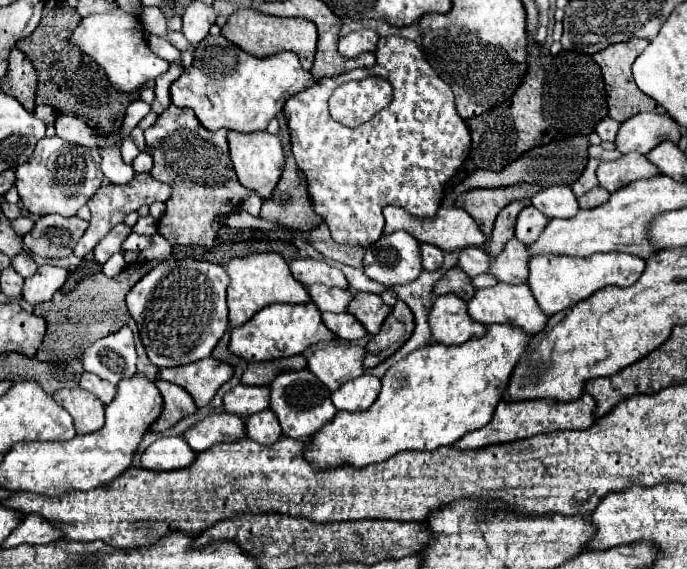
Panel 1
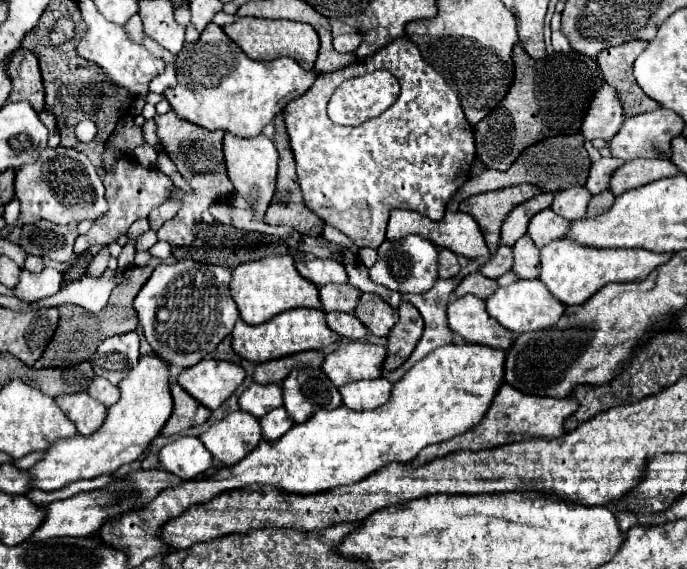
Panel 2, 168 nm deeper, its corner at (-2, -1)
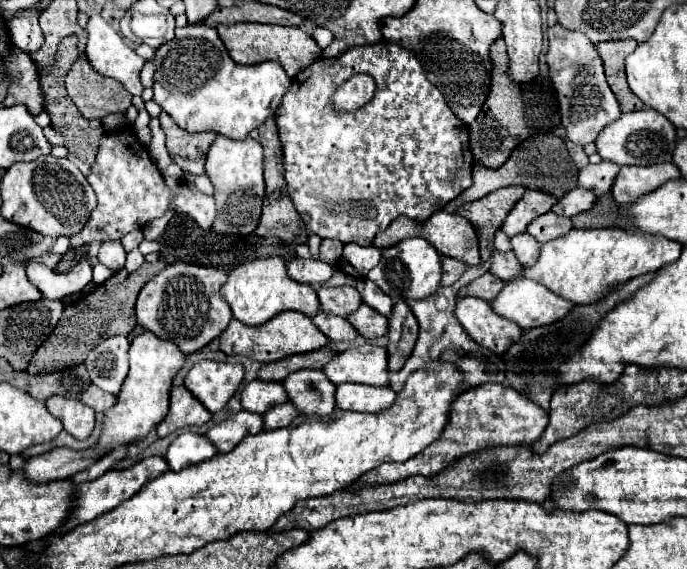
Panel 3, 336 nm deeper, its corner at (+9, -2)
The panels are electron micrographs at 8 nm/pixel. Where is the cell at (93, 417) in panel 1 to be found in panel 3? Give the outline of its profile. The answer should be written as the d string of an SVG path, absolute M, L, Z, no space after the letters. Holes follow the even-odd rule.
M53 395L47 399L47 409L53 417L61 419L67 433L71 433L75 439L85 441L93 429L95 429L95 411L77 401L77 399L63 399L59 395Z

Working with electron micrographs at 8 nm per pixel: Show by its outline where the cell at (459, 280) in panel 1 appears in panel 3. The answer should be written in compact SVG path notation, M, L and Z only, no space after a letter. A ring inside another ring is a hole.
M485 273L481 277L477 277L473 283L469 283L467 287L463 287L459 291L459 299L465 297L465 295L473 295L473 297L479 297L483 301L493 301L493 297L503 289L503 281L499 277L493 277L491 273Z

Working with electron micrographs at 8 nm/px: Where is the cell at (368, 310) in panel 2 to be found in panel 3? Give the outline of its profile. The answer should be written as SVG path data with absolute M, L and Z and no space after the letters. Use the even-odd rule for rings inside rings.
M365 303L355 313L351 313L347 319L357 329L357 333L363 335L365 339L383 337L387 333L387 317L377 313L375 309L371 309Z

